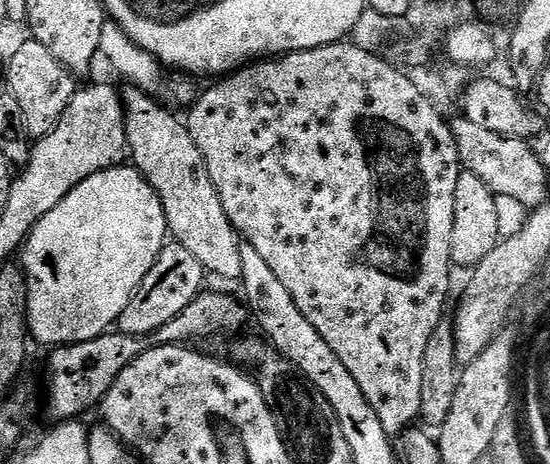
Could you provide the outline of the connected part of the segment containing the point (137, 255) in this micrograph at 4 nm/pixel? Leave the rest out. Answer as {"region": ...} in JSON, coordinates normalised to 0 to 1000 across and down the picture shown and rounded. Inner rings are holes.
{"region":[[[233,353],[211,356],[207,364],[180,369],[173,377],[165,377],[165,386],[151,386],[151,394],[144,394],[144,403],[131,407],[111,431],[107,446],[85,455],[85,463],[78,463],[78,472],[71,472],[71,481],[64,481],[64,489],[53,500],[53,511],[42,530],[42,543],[36,547],[40,554],[35,554],[36,569],[45,584],[45,681],[58,733],[62,726],[75,744],[105,748],[151,739],[155,733],[173,731],[200,716],[211,703],[216,679],[224,679],[231,653],[238,653],[238,636],[245,636],[253,610],[260,610],[260,601],[267,601],[267,584],[275,584],[275,575],[282,575],[282,558],[289,558],[307,509],[307,483],[296,463],[296,438],[289,429],[289,420],[282,420],[275,394],[267,394],[267,386],[247,360],[236,360]]]}

